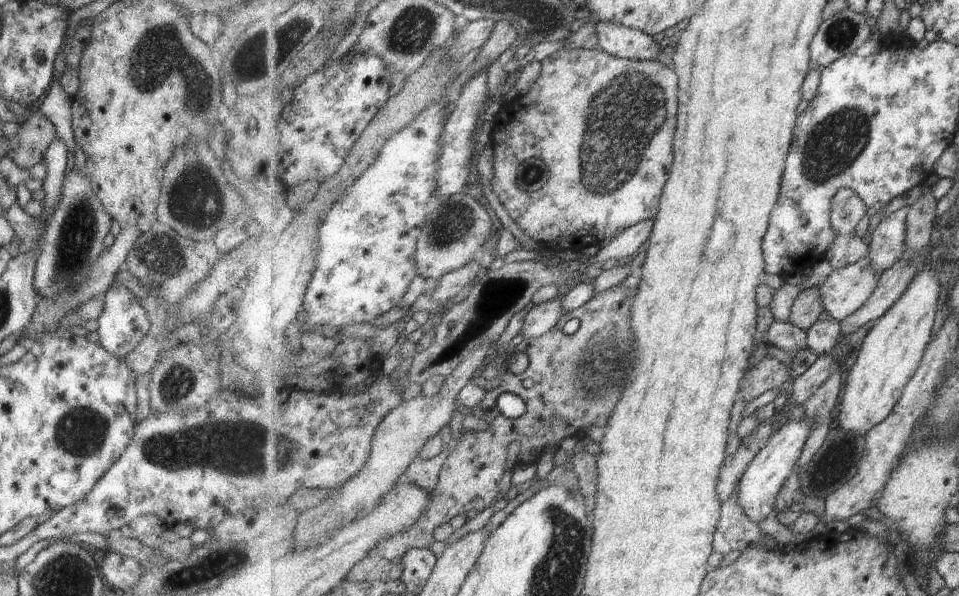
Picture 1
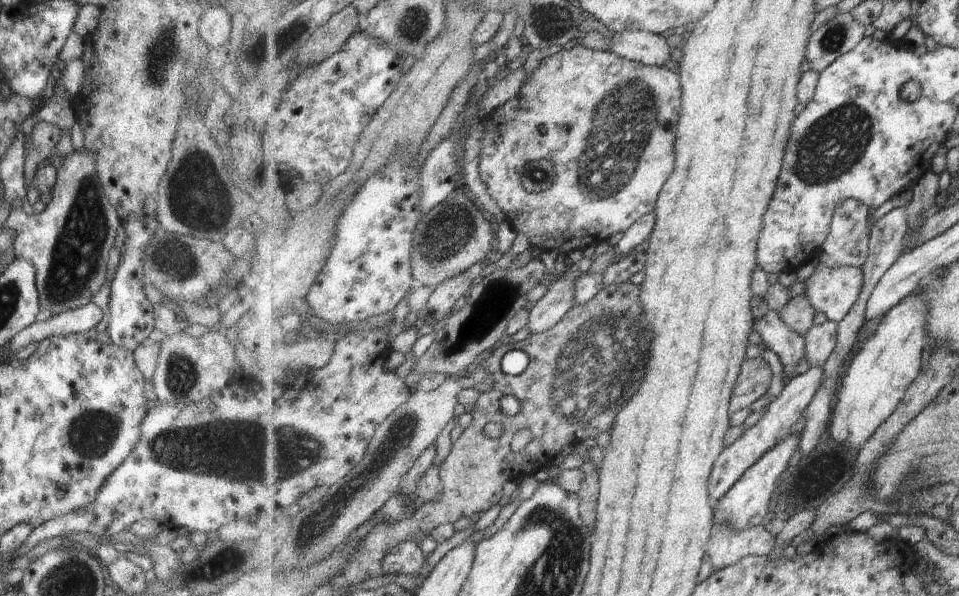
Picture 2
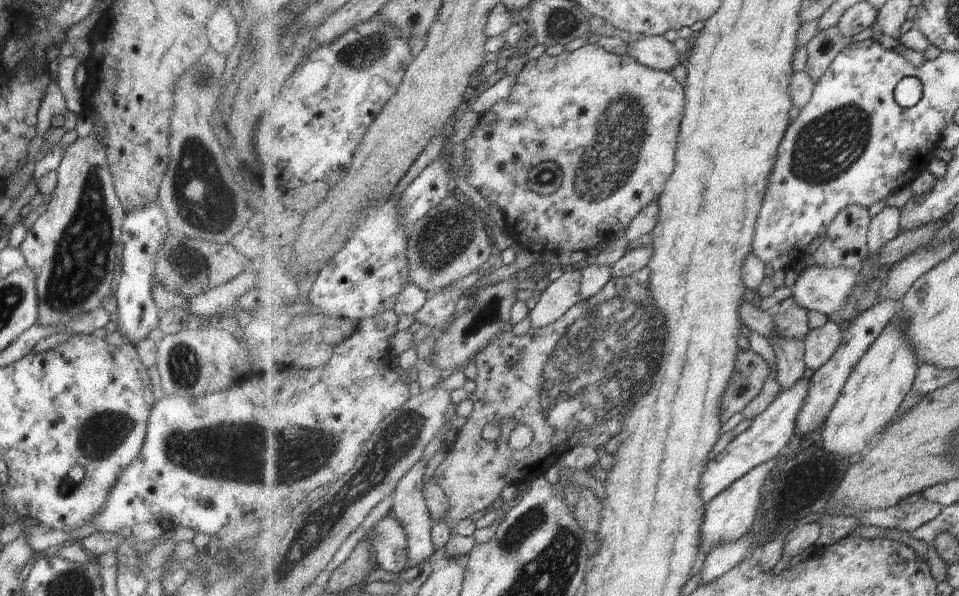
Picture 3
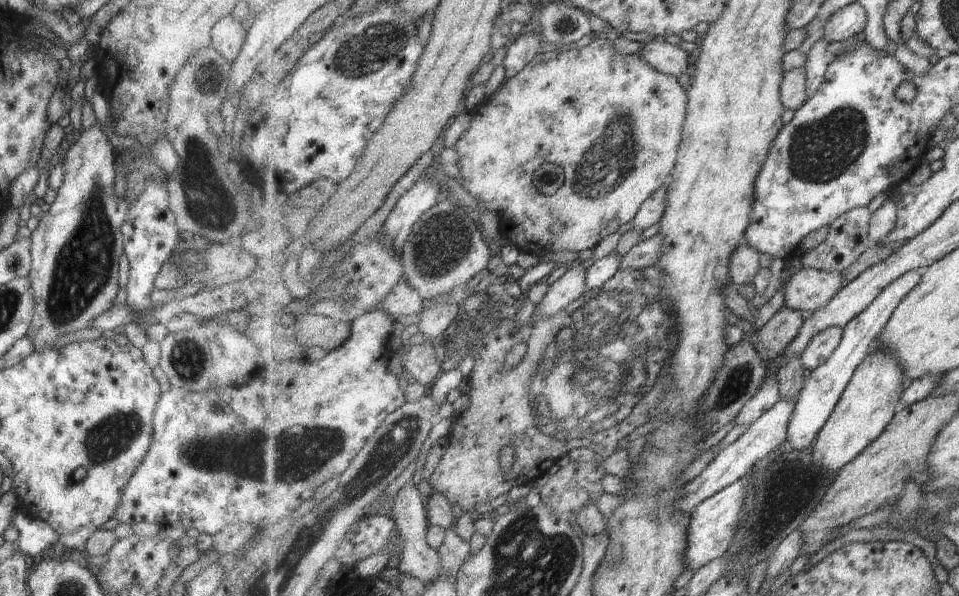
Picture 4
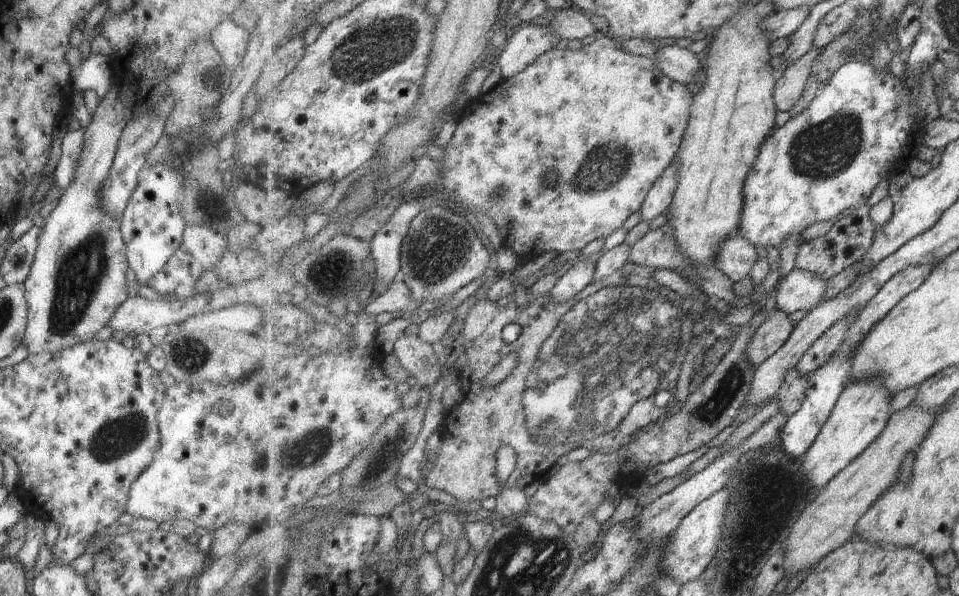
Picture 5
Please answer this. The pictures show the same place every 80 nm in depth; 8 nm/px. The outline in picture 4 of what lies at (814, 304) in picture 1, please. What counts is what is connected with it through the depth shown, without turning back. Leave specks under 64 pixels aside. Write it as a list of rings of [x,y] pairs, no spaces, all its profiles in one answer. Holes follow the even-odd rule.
[[[783,305],[757,332],[756,351],[764,361],[781,357],[803,326],[804,320],[799,311]]]

